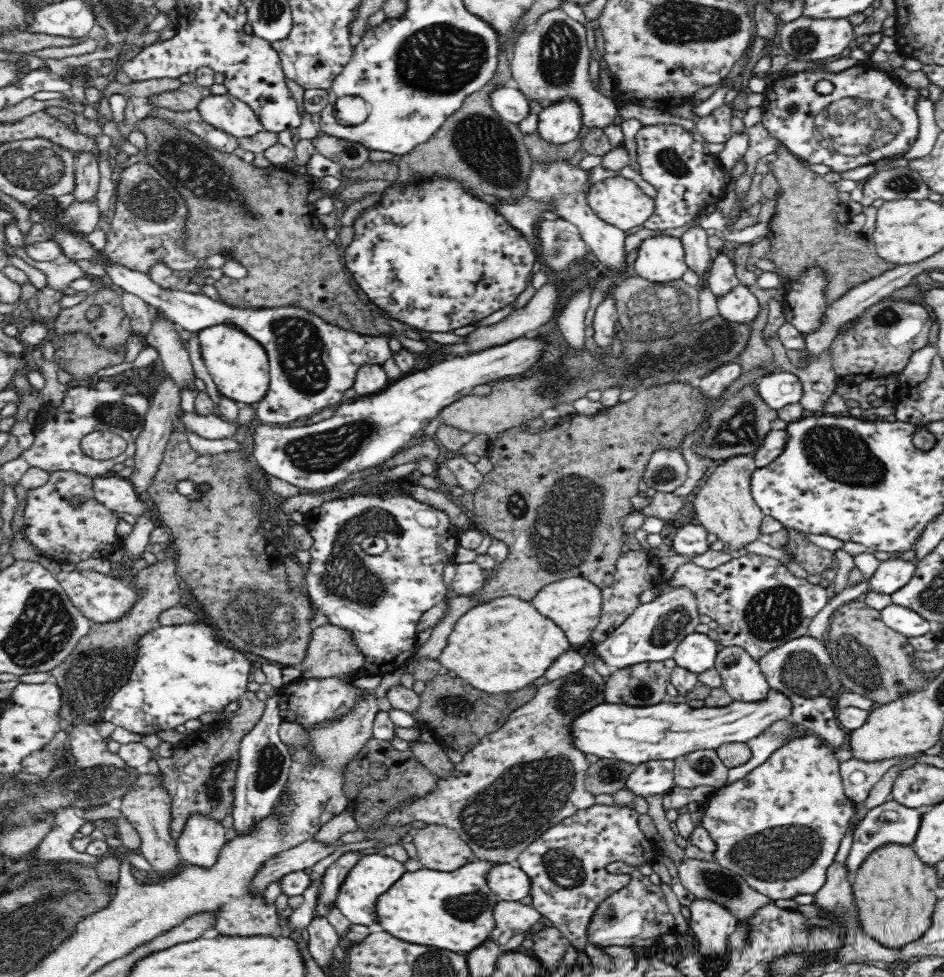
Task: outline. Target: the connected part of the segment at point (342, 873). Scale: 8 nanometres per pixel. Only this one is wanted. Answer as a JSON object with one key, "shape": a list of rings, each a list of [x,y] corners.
{"shape":[[[350,850],[344,852],[335,860],[326,870],[323,878],[322,893],[320,903],[316,910],[315,916],[326,916],[331,904],[336,902],[338,890],[348,876],[348,872],[356,866],[356,863],[362,858],[362,850]]]}

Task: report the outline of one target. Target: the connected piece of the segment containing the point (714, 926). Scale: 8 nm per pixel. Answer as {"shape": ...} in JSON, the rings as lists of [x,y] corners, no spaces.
{"shape":[[[695,898],[690,904],[689,928],[699,943],[700,957],[728,952],[728,938],[739,920],[722,904]]]}

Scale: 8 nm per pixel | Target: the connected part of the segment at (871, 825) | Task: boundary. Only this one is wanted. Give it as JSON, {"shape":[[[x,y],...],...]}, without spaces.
{"shape":[[[894,800],[886,801],[868,810],[853,834],[853,844],[846,860],[846,866],[851,872],[850,879],[854,878],[856,868],[860,868],[860,864],[875,848],[889,842],[911,845],[920,826],[922,810],[906,808]]]}

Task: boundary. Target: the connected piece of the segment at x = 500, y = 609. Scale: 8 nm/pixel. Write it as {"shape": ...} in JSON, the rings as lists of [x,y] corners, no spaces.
{"shape":[[[516,596],[496,597],[479,603],[458,619],[454,625],[442,654],[438,656],[441,667],[458,673],[460,679],[470,682],[473,687],[484,692],[510,692],[532,687],[532,680],[540,678],[544,670],[552,664],[552,660],[560,656],[572,646],[566,635],[549,618],[540,616],[531,601],[522,600]]]}

